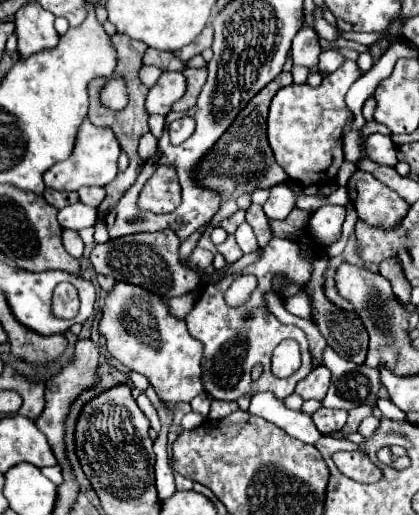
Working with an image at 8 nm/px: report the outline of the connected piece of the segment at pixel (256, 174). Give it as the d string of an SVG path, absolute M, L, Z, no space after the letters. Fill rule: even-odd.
M282 71L272 83L268 83L268 87L264 87L264 91L260 91L260 95L256 95L256 99L248 103L248 107L244 107L244 111L240 111L232 127L222 135L222 139L198 165L196 179L202 187L218 191L222 195L222 201L226 201L228 197L236 199L242 193L252 193L256 187L270 189L272 185L278 185L288 179L288 175L280 169L280 165L272 157L266 139L266 117L268 117L270 101L276 95L276 91L290 83L292 83L292 73Z

